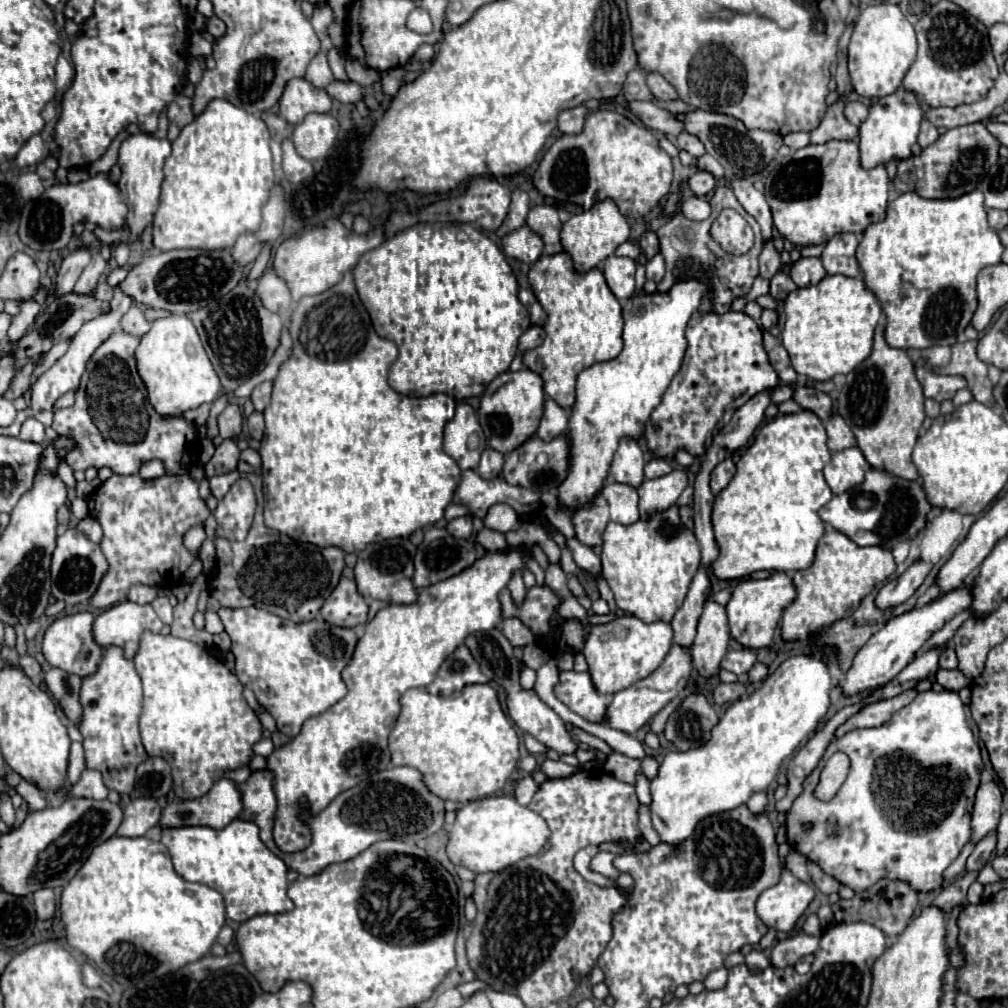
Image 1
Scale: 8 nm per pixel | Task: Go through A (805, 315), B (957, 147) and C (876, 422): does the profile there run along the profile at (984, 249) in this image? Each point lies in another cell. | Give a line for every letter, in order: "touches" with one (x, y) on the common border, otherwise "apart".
A: touches (875, 294)
B: touches (937, 198)
C: touches (887, 341)

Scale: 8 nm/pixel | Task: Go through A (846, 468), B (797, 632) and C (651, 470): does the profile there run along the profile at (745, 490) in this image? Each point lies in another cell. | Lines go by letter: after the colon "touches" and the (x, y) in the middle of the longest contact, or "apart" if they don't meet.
A: touches (823, 475)
B: touches (814, 554)
C: apart

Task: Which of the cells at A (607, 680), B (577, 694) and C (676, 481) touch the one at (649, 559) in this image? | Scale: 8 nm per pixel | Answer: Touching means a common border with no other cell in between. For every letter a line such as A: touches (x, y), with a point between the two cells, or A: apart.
A: touches (647, 622)
B: apart
C: touches (659, 512)

